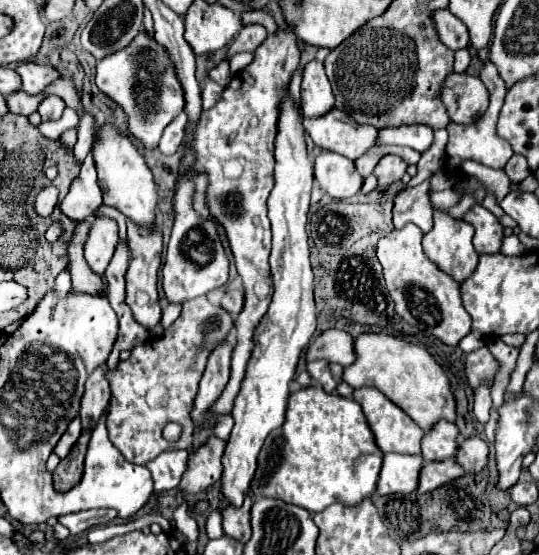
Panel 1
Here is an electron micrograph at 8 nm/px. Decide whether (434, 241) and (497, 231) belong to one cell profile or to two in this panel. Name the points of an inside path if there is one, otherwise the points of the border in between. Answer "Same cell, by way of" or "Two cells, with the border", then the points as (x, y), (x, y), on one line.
Two cells, with the border (462, 220), (472, 225), (472, 227), (474, 227), (475, 229), (475, 233), (473, 236), (473, 246), (476, 250), (476, 253), (479, 256)

